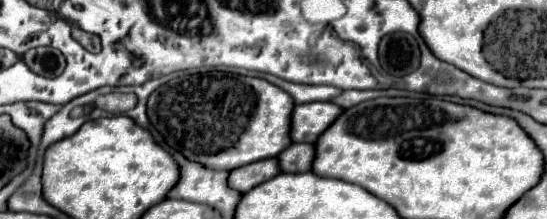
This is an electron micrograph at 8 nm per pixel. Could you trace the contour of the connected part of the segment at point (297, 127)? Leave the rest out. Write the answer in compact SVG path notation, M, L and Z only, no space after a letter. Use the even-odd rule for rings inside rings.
M330 101L296 105L292 113L292 141L316 143L318 137L328 129L328 125L332 125L342 113L344 109Z

